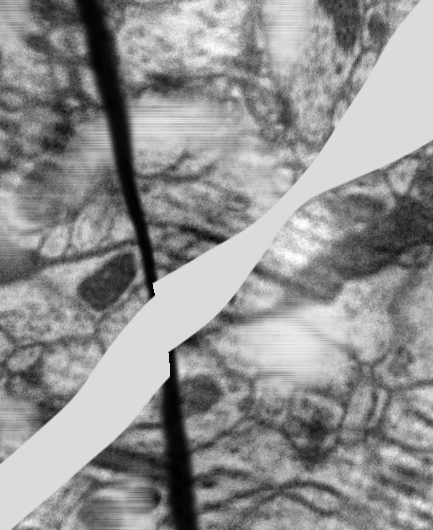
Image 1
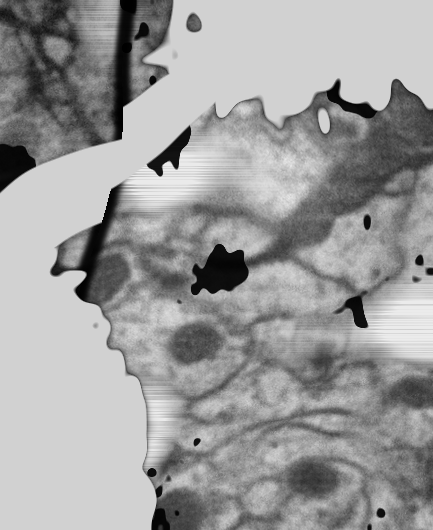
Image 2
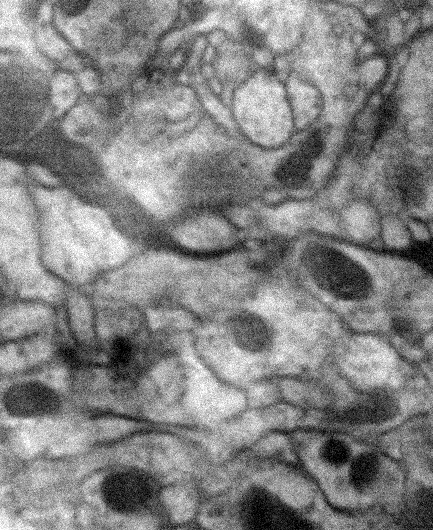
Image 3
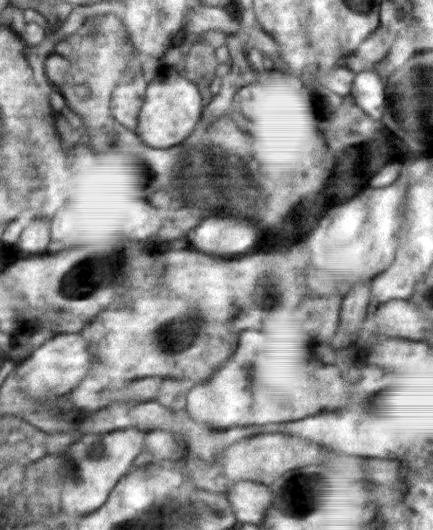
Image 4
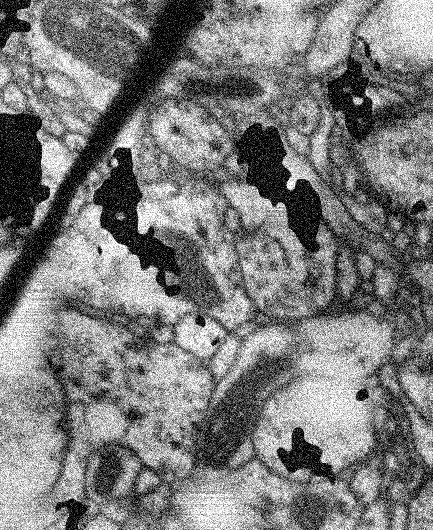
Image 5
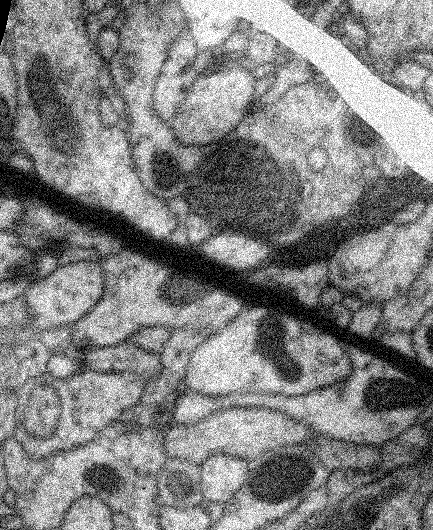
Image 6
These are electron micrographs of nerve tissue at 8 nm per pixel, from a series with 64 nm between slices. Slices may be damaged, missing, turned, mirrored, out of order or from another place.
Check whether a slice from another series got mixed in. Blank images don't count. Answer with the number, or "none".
5

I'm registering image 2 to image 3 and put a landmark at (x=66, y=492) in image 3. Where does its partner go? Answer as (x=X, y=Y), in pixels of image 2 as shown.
(x=377, y=480)

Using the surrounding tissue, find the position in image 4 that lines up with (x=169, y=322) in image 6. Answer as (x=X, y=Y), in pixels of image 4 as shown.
(x=159, y=371)

